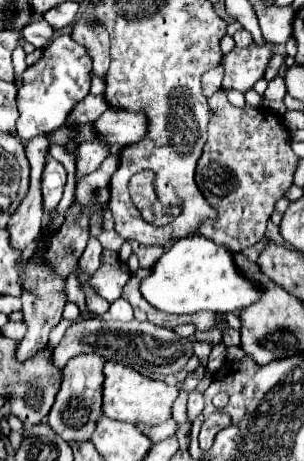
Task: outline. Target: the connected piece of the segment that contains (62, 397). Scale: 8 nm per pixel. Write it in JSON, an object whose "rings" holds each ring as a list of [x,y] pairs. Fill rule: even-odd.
{"rings":[[[77,355],[63,369],[63,381],[55,395],[55,403],[47,415],[49,427],[65,441],[89,441],[93,435],[97,419],[101,413],[101,383],[103,383],[103,363],[101,355]]]}

